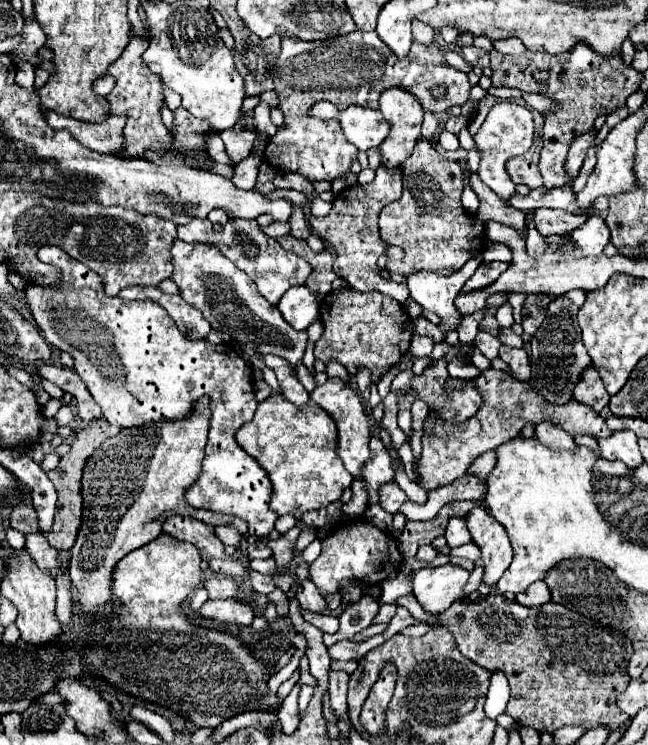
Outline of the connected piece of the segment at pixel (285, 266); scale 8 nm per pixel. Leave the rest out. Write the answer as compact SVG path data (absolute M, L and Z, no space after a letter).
M243 220L243 238L245 238L245 236L247 236L247 240L251 240L251 242L255 242L255 244L259 246L257 258L255 258L255 260L245 258L245 250L243 250L243 246L237 246L237 242L233 242L233 246L235 246L233 250L235 250L235 252L227 248L227 258L233 260L235 266L237 266L239 270L243 270L243 272L257 284L259 292L261 292L271 304L277 306L277 302L281 300L281 296L283 296L291 286L303 286L303 284L305 284L305 280L307 280L307 276L311 274L313 268L311 268L303 258L299 258L297 254L283 250L273 238L265 236L265 234L259 230L257 220Z

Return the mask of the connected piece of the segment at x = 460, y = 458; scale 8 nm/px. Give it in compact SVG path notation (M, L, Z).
M485 370L479 378L473 380L483 396L483 408L469 420L459 426L449 426L449 422L433 422L433 414L429 414L425 422L425 436L423 436L423 454L421 454L421 488L433 490L435 486L445 486L447 482L453 482L461 478L467 470L467 466L479 458L483 452L493 450L495 446L511 440L521 432L521 428L527 422L545 422L551 420L555 424L561 424L563 430L567 430L571 436L575 434L589 434L595 438L607 438L611 430L605 426L605 420L593 412L593 408L569 400L565 404L551 404L541 394L537 394L529 382L521 382L511 378L509 374L501 370Z

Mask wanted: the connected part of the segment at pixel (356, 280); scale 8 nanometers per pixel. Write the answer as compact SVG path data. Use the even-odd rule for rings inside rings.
M385 166L377 168L377 176L369 184L355 184L345 188L341 194L333 198L333 210L325 218L311 218L311 228L317 232L333 250L335 250L335 264L333 270L337 276L345 278L351 288L359 292L369 292L377 290L381 294L397 298L401 304L409 298L407 286L393 282L385 276L381 276L381 270L387 270L387 260L385 252L387 246L379 238L379 228L377 228L377 218L381 210L401 198L401 170L385 170Z

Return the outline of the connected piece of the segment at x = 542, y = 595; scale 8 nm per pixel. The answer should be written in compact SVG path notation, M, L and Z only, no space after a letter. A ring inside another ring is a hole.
M533 582L529 586L529 590L517 594L517 602L521 606L541 606L541 604L547 604L551 598L549 598L549 588L543 584L543 582Z

